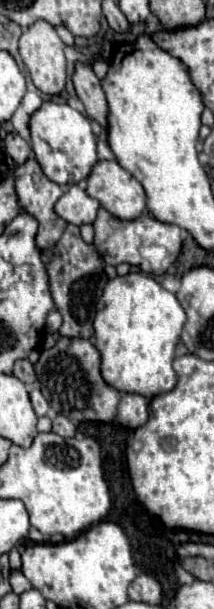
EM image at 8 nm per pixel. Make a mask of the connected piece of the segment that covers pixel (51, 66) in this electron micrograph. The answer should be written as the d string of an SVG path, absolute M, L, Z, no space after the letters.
M36 20L20 36L20 56L38 90L58 96L66 84L64 42L52 24Z

